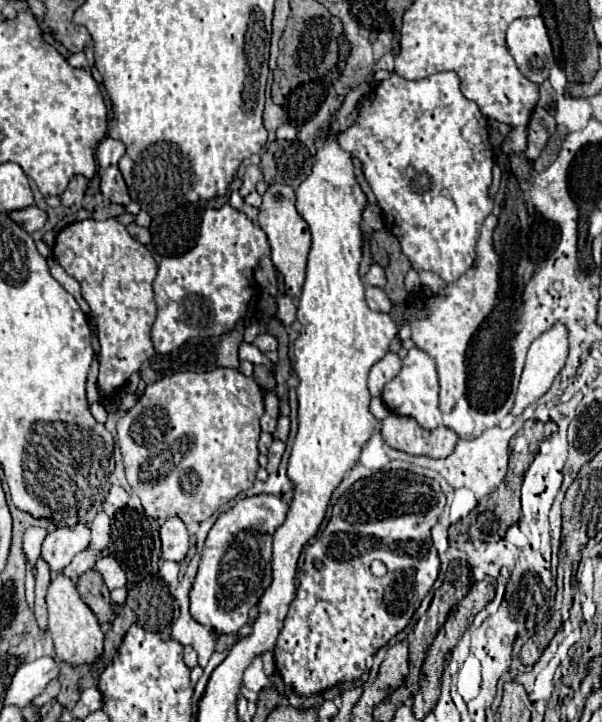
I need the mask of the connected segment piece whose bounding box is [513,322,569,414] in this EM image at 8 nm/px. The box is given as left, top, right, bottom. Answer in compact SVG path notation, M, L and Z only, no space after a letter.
M557 322L553 324L547 332L543 332L529 348L527 352L527 362L525 362L525 370L519 382L519 390L517 390L517 398L515 398L515 406L513 406L513 414L521 414L529 404L533 404L535 400L539 400L553 384L555 376L563 370L565 362L569 356L569 332L567 326Z

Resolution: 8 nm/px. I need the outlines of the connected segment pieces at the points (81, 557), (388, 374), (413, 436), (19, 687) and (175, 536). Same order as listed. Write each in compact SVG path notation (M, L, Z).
M85 548L83 552L79 552L79 554L73 558L73 562L71 562L67 568L63 568L63 572L65 572L69 578L77 580L83 572L91 570L101 556L103 556L103 554L101 554L99 550L95 550L95 548Z
M387 352L373 368L369 374L369 392L371 396L381 396L383 386L393 380L401 370L401 360L397 358L397 354Z
M389 414L381 424L381 432L391 448L429 458L449 456L459 440L459 436L447 426L425 430L417 420L399 414Z
M39 658L35 662L21 664L7 688L5 704L27 706L57 676L59 676L59 662L53 658Z
M169 518L161 524L161 544L163 544L163 558L181 562L189 550L189 532L179 518Z

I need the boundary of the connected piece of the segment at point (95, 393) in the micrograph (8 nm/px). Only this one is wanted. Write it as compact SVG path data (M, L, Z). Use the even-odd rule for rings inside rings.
M95 354L95 360L93 360L89 376L87 376L87 404L89 406L93 406L95 402L101 402L99 390L97 390L97 374L99 374L99 354Z

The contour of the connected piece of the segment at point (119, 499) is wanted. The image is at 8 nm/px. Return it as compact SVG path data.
M111 486L111 490L109 490L109 494L107 494L107 498L105 498L105 502L103 502L103 510L109 514L109 516L113 516L119 508L123 508L125 504L127 504L127 492L121 488L121 486Z

